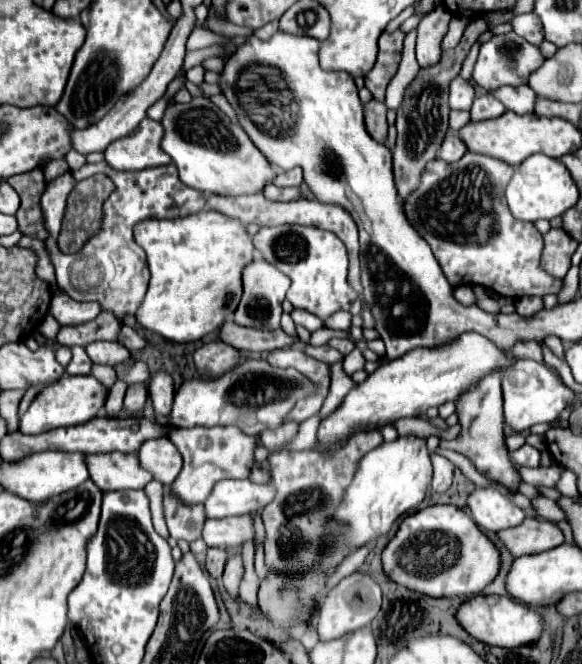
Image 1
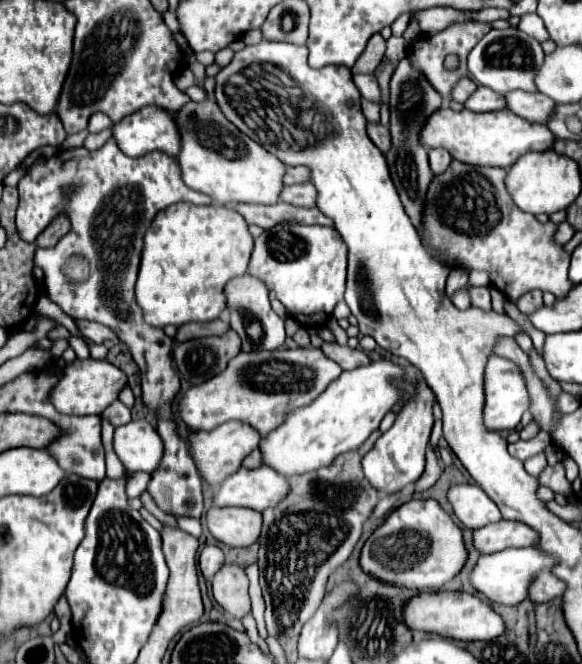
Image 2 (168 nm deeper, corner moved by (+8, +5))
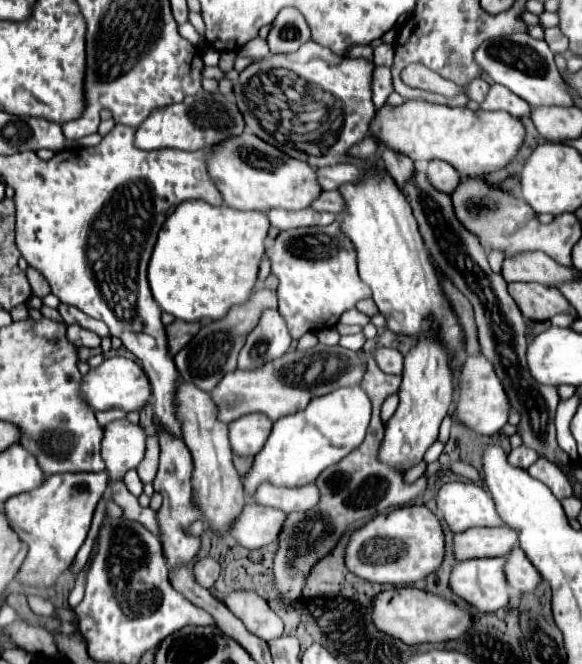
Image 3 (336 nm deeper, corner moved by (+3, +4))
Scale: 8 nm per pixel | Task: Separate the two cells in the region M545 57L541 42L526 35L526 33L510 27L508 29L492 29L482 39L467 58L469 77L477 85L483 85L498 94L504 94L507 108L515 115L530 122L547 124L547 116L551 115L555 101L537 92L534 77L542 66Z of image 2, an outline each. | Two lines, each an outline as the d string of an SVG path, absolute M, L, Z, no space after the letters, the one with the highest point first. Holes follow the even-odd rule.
M510 27L508 29L492 29L482 39L478 40L476 46L467 58L467 70L469 77L477 85L483 85L498 94L521 90L537 92L534 77L542 66L545 57L541 42L526 35L526 33Z
M515 90L504 94L507 108L515 115L530 122L547 124L547 116L551 115L555 101L540 92Z

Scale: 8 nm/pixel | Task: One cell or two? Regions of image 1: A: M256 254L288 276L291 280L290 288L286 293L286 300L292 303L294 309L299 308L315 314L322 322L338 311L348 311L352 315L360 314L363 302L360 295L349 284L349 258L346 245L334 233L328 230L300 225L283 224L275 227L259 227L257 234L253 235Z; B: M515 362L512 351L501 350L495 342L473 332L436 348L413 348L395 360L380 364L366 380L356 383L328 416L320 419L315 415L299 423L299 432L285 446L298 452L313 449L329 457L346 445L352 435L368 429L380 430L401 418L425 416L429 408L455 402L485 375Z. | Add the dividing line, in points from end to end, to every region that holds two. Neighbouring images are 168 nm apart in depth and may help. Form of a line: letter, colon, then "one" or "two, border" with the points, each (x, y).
A: one
B: two, border (321, 419), (315, 433), (316, 443), (314, 449)

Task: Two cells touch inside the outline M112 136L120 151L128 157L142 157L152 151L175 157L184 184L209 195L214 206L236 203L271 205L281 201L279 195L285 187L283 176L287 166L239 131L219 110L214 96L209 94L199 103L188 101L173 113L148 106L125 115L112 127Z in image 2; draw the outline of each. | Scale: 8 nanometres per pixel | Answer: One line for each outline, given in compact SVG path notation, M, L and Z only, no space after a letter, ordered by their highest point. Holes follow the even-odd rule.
M208 94L208 97L199 103L188 101L172 113L172 118L179 133L179 153L175 156L175 162L179 165L179 174L187 187L209 195L214 206L231 206L236 203L271 205L281 201L279 195L285 187L283 176L287 166L268 153L262 145L239 131L219 110L214 96Z
M156 106L144 107L133 114L125 115L112 127L112 136L120 151L128 157L142 157L152 151L160 151L170 157L179 153L179 133L175 128L172 113Z

